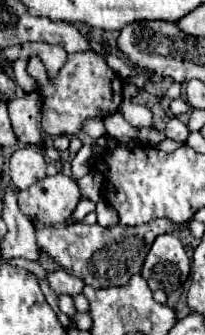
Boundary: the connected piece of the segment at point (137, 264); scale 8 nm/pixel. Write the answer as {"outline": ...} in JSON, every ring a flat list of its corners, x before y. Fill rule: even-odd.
{"outline":[[155,219,147,225,137,227,101,227,101,225,85,225,85,223,73,223,65,227,45,227,37,231,37,245,41,247,41,253,53,259,59,267,63,267,67,273,77,275,85,281,85,285,91,285,95,289,103,287,115,287,125,285,131,275,137,275,141,271,141,265,147,257,147,251,151,249,151,243,161,233,173,233,179,229,187,229,189,223,173,223,167,219]]}

